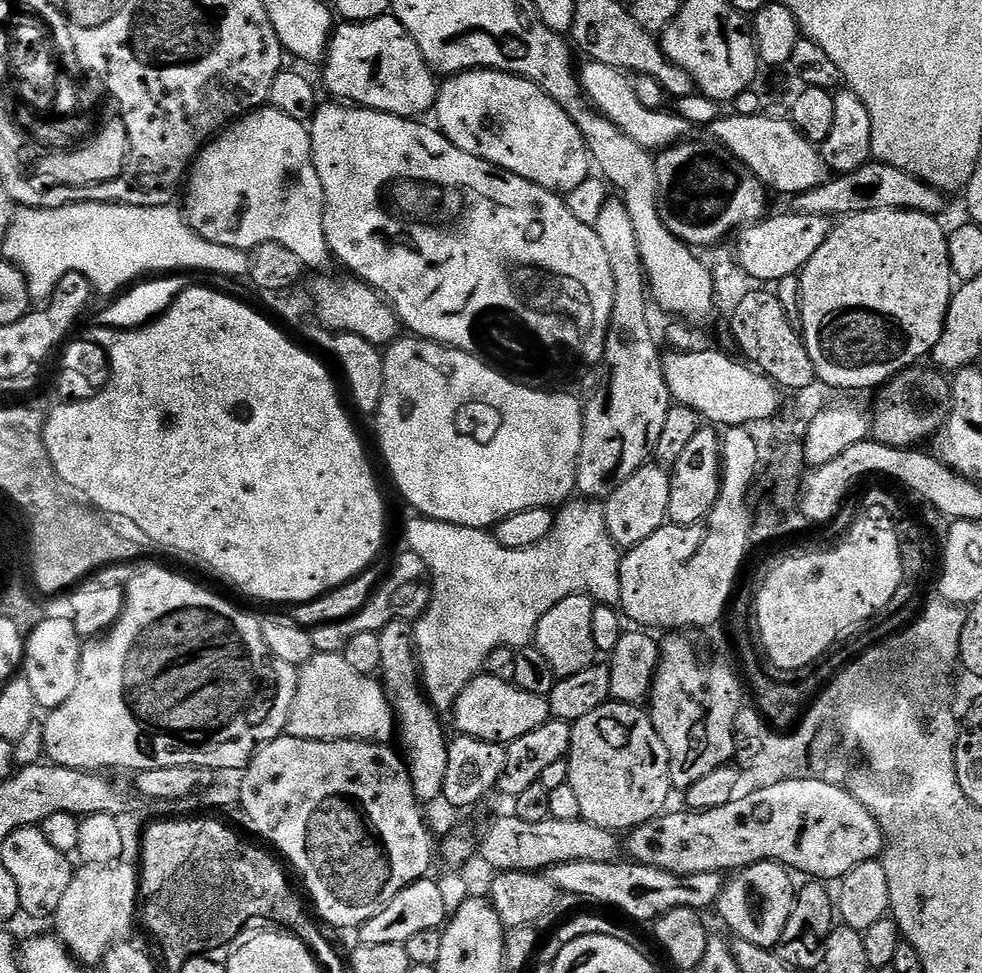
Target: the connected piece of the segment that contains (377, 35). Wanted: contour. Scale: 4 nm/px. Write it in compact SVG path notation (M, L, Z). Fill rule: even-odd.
M395 15L341 23L332 33L323 68L324 84L332 95L329 97L337 101L405 118L420 118L423 112L431 113L435 109L437 77Z

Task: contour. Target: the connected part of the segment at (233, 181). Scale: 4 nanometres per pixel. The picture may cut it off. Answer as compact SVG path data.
M265 106L257 108L254 112L249 112L247 116L241 116L239 120L229 124L215 139L204 145L198 159L191 165L190 175L186 180L186 192L187 188L188 197L185 198L184 204L182 203L182 208L186 213L188 225L202 238L213 240L222 246L241 250L251 250L266 242L278 242L282 246L286 246L286 250L298 254L298 258L302 258L305 269L327 269L324 267L327 266L328 260L330 261L330 253L326 242L326 230L324 229L324 191L322 190L322 182L318 178L318 170L312 161L312 137L309 129L301 121L290 118L290 114L282 114L282 110Z

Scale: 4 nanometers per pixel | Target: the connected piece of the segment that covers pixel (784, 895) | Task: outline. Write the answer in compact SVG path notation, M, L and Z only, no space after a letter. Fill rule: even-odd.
M775 862L752 864L749 868L739 869L725 883L724 893L720 895L718 901L720 916L728 923L729 930L733 932L731 935L746 942L754 942L754 946L762 946L769 950L775 949L790 922L792 907L796 905L797 889L792 888L792 879L794 879L793 873L785 868L784 865Z

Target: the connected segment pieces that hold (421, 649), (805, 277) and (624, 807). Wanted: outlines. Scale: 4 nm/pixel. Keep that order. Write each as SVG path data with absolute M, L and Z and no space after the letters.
M576 498L565 503L555 513L555 518L556 524L550 534L542 538L538 546L526 550L506 550L506 546L499 544L491 531L483 528L463 528L427 518L415 518L409 522L407 547L428 564L428 574L432 578L432 600L420 619L415 621L414 643L420 661L422 683L429 700L437 709L455 708L458 696L474 677L485 671L484 663L499 648L507 644L512 650L529 647L536 635L538 622L551 608L558 606L562 598L591 596L593 601L601 604L620 604L622 582L619 581L619 566L622 549L614 542L614 538L610 538L603 503Z
M870 210L862 214L854 214L841 219L833 227L830 238L822 242L822 247L814 253L814 258L806 262L806 266L798 274L800 280L800 301L798 307L802 314L802 322L798 325L804 338L804 345L810 354L810 362L814 362L816 379L822 385L829 384L832 388L876 388L888 383L899 372L905 372L907 368L919 365L923 358L931 357L934 346L938 346L938 338L944 333L944 323L948 317L948 307L952 301L954 291L954 277L952 275L952 263L950 262L950 250L948 249L949 233L944 232L941 221L934 216L927 216L914 210Z
M609 702L575 721L566 759L567 784L578 797L582 817L599 828L620 834L655 820L674 795L670 754L654 730L651 715L641 705Z

